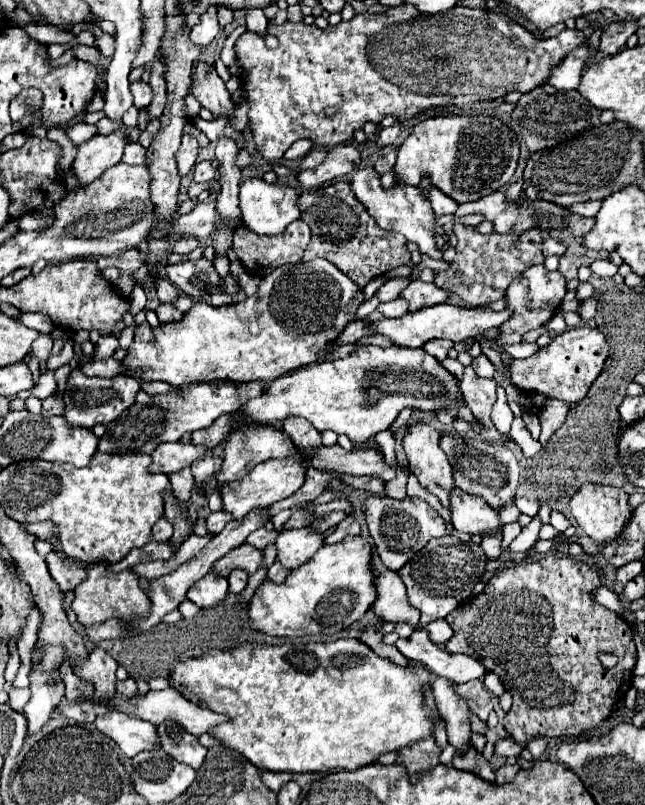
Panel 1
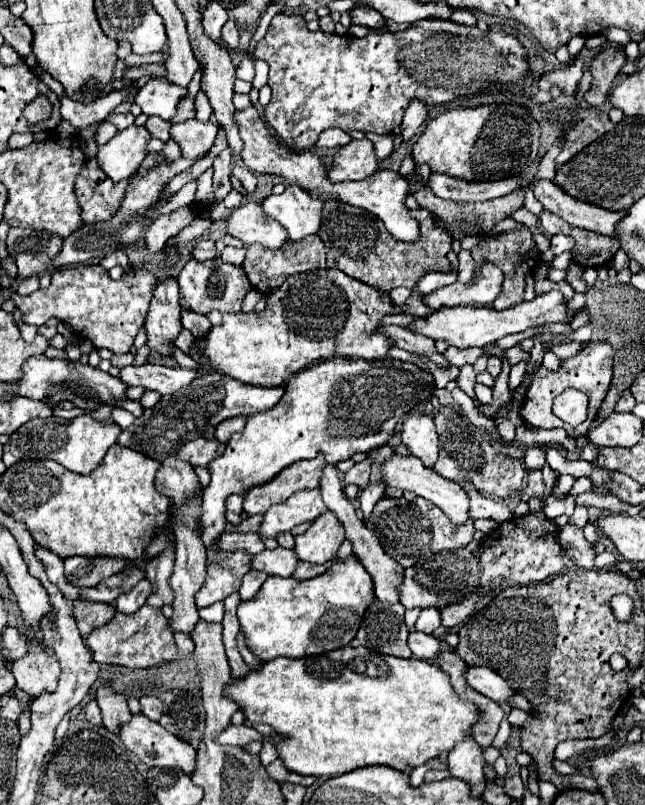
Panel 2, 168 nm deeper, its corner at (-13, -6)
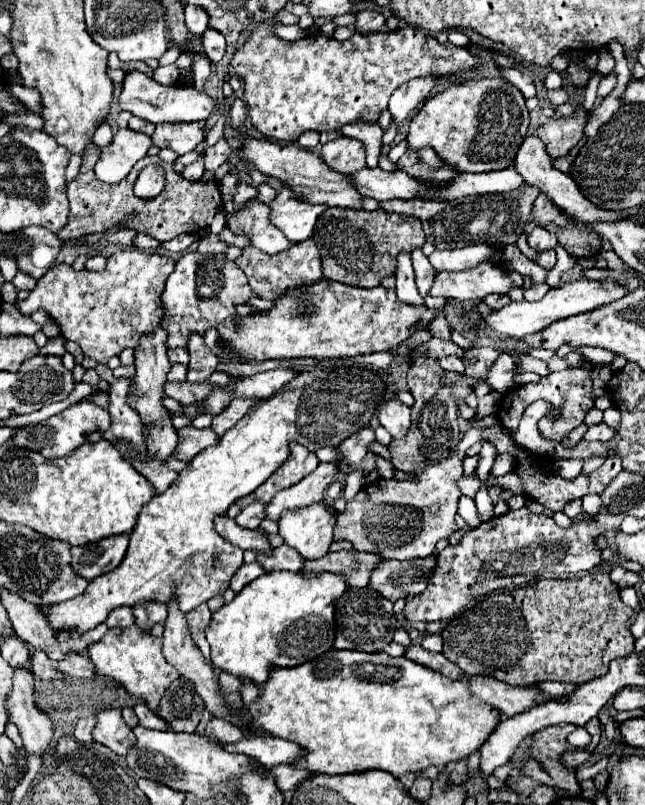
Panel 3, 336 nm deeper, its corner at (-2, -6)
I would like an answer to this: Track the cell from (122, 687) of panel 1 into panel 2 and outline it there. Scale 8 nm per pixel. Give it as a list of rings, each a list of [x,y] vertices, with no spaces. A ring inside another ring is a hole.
[[[143,696],[141,700],[141,712],[151,718],[151,720],[159,720],[161,714],[163,714],[163,704],[157,696]]]

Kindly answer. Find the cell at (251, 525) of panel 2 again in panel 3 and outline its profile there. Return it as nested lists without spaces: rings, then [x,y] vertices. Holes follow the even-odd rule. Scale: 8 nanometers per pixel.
[[[252,502],[250,506],[246,506],[246,508],[236,516],[236,524],[242,526],[242,528],[256,530],[264,518],[266,518],[266,504],[264,504],[264,502]]]

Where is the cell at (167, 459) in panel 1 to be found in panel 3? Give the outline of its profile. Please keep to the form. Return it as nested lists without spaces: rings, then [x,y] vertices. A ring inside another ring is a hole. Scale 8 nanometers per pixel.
[[[186,426],[178,430],[178,446],[174,450],[174,456],[182,462],[190,462],[198,452],[202,452],[208,446],[218,444],[218,436],[212,432],[212,428],[194,428]]]

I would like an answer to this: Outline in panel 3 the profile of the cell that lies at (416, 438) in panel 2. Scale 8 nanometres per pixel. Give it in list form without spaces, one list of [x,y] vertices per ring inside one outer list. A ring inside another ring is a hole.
[[[396,396],[386,400],[376,412],[378,422],[392,434],[392,438],[402,438],[410,426],[410,408],[402,404]]]

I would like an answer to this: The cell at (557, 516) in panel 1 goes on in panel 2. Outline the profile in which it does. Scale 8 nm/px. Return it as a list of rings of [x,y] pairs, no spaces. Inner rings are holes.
[[[577,506],[575,512],[573,512],[573,516],[569,518],[569,524],[575,526],[575,528],[579,528],[579,530],[583,530],[587,526],[587,522],[589,522],[589,518],[587,518],[585,506]]]

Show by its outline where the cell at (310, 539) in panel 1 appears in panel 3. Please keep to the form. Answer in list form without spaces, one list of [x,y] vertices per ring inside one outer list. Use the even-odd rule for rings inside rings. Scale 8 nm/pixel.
[[[316,502],[302,510],[286,510],[278,526],[288,546],[296,548],[306,560],[316,560],[328,554],[334,522],[332,508],[324,502]]]

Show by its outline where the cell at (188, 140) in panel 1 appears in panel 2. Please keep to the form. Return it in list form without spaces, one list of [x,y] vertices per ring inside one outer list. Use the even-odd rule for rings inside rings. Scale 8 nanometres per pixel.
[[[193,118],[193,120],[185,120],[181,124],[173,124],[171,138],[181,146],[183,158],[199,160],[213,146],[217,130],[219,130],[217,124],[213,124],[213,122],[203,124],[203,122]]]

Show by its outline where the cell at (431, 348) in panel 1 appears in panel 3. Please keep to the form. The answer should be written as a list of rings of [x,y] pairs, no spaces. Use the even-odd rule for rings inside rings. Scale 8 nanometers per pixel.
[[[444,356],[438,358],[438,364],[446,370],[446,372],[456,372],[456,374],[464,374],[464,362],[458,356]]]

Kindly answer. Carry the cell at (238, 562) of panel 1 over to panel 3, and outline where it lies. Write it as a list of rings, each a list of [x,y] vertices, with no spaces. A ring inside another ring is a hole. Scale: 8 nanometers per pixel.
[[[282,544],[280,548],[274,548],[272,556],[258,554],[258,562],[264,566],[266,572],[280,572],[280,570],[300,572],[304,558],[294,548],[290,548],[288,544]]]

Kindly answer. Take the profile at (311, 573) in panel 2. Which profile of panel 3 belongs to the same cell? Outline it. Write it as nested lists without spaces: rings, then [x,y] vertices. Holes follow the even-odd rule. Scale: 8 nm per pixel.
[[[330,552],[318,560],[306,560],[302,572],[334,572],[344,576],[346,584],[352,588],[364,588],[368,584],[370,574],[384,562],[380,554],[370,552]]]

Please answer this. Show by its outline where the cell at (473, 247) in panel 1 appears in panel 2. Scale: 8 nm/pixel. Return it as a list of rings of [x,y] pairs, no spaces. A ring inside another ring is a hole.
[[[523,224],[521,230],[513,230],[513,232],[503,232],[501,236],[497,238],[487,238],[487,240],[481,240],[473,246],[471,250],[471,256],[475,260],[475,272],[487,262],[487,264],[493,264],[497,268],[501,268],[501,272],[505,274],[505,280],[503,280],[503,290],[501,294],[495,298],[493,302],[493,308],[495,310],[507,310],[515,304],[521,304],[523,302],[523,290],[525,290],[525,278],[529,272],[533,272],[539,264],[539,248],[533,240],[533,234],[531,230]]]

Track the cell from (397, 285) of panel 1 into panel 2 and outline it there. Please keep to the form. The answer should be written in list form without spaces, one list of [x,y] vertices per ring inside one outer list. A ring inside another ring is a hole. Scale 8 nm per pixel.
[[[451,270],[451,272],[427,272],[417,284],[415,284],[415,290],[425,296],[425,294],[431,294],[433,290],[441,288],[441,286],[447,286],[451,282],[457,280],[457,270]]]

